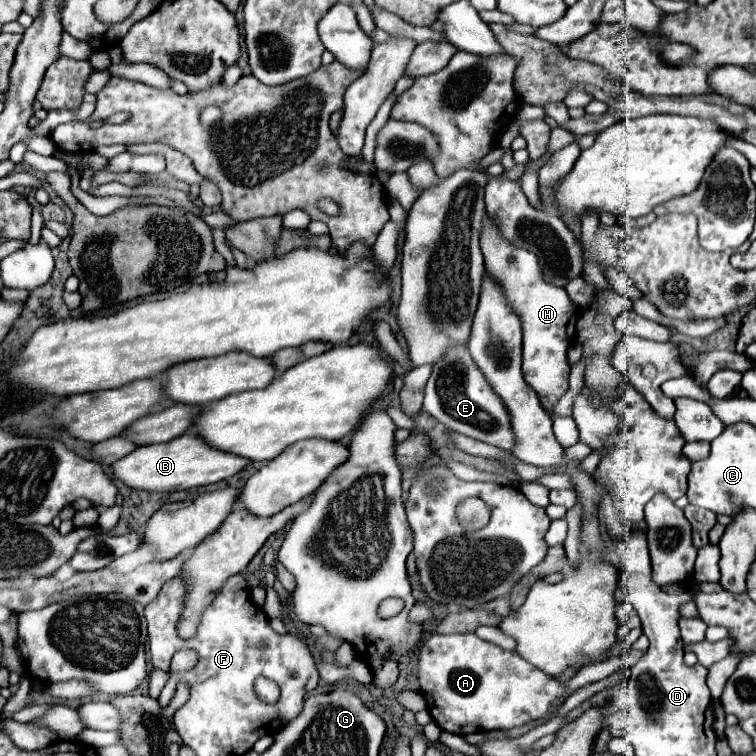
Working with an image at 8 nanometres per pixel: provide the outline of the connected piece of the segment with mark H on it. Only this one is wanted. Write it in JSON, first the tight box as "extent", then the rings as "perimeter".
{"extent":[480,216,580,448],"perimeter":[[[486,216],[484,228],[480,236],[480,246],[484,254],[484,266],[488,274],[492,274],[496,280],[502,282],[504,292],[508,292],[508,298],[512,300],[512,306],[516,312],[520,312],[522,318],[522,332],[524,332],[524,356],[522,356],[522,372],[526,382],[536,390],[536,394],[542,400],[544,410],[554,420],[554,434],[560,440],[564,448],[576,444],[580,440],[576,422],[572,418],[558,418],[552,414],[552,404],[568,390],[568,372],[570,364],[566,360],[566,350],[574,340],[576,334],[576,318],[578,308],[570,302],[564,288],[556,288],[542,280],[540,266],[536,260],[536,254],[528,250],[518,250],[510,246],[500,232],[496,230],[494,222]]]}

